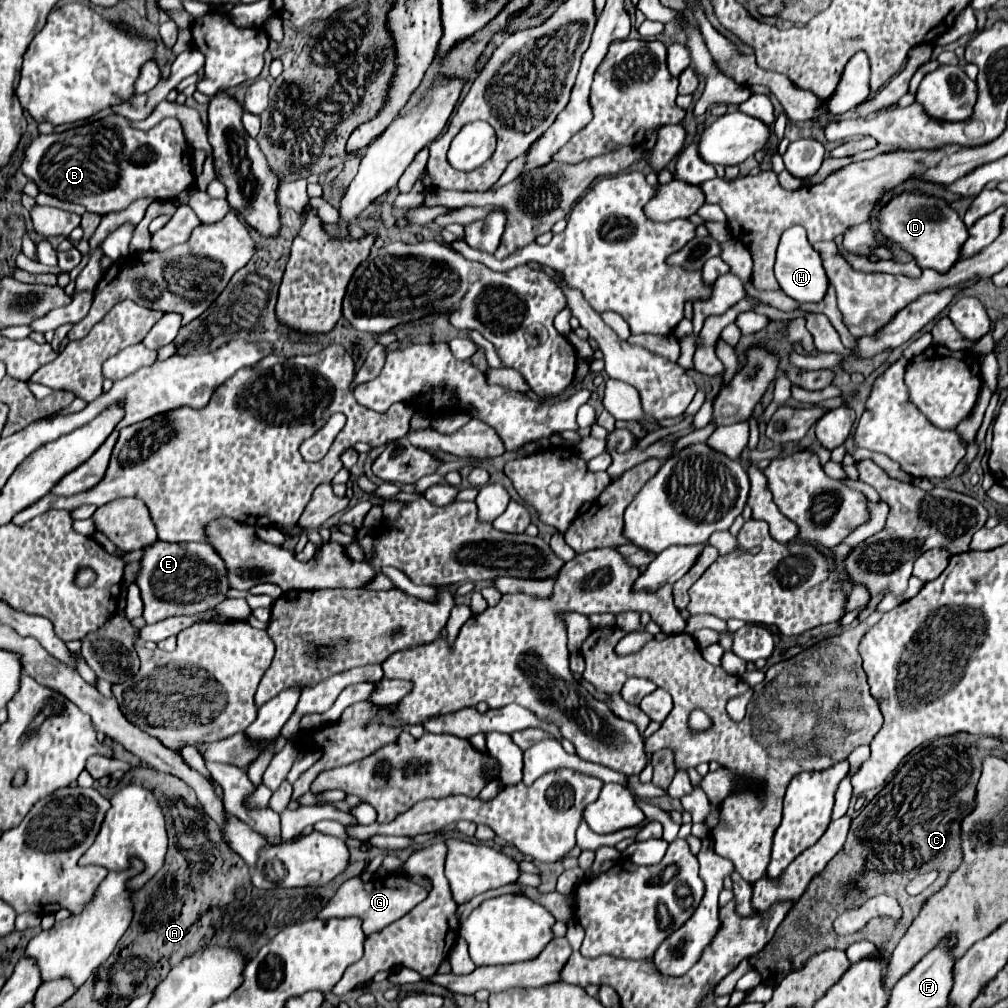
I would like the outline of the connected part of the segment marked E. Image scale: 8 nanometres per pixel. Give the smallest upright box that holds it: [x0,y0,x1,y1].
[137,540,229,624]

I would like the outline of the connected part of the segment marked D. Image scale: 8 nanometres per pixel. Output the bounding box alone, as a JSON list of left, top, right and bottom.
[879,194,967,272]

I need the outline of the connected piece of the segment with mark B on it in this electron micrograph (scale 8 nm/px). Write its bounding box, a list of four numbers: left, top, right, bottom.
[21,114,195,238]

